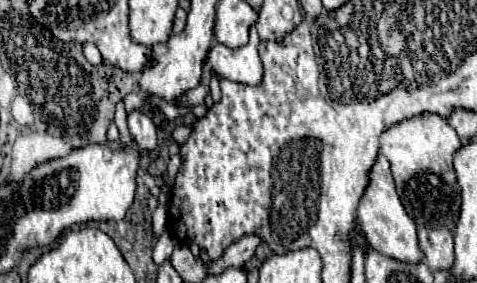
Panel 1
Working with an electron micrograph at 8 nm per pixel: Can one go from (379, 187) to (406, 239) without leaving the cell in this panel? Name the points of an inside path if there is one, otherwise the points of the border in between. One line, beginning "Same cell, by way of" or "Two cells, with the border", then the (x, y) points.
Same cell, by way of (392, 213)

